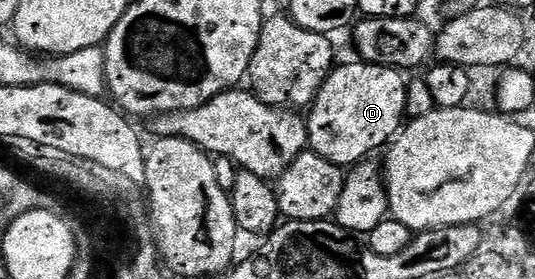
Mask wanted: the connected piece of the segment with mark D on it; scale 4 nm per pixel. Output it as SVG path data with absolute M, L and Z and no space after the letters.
M353 62L335 66L310 104L306 119L309 150L343 169L369 160L373 151L381 152L401 132L407 118L407 76L397 67Z

